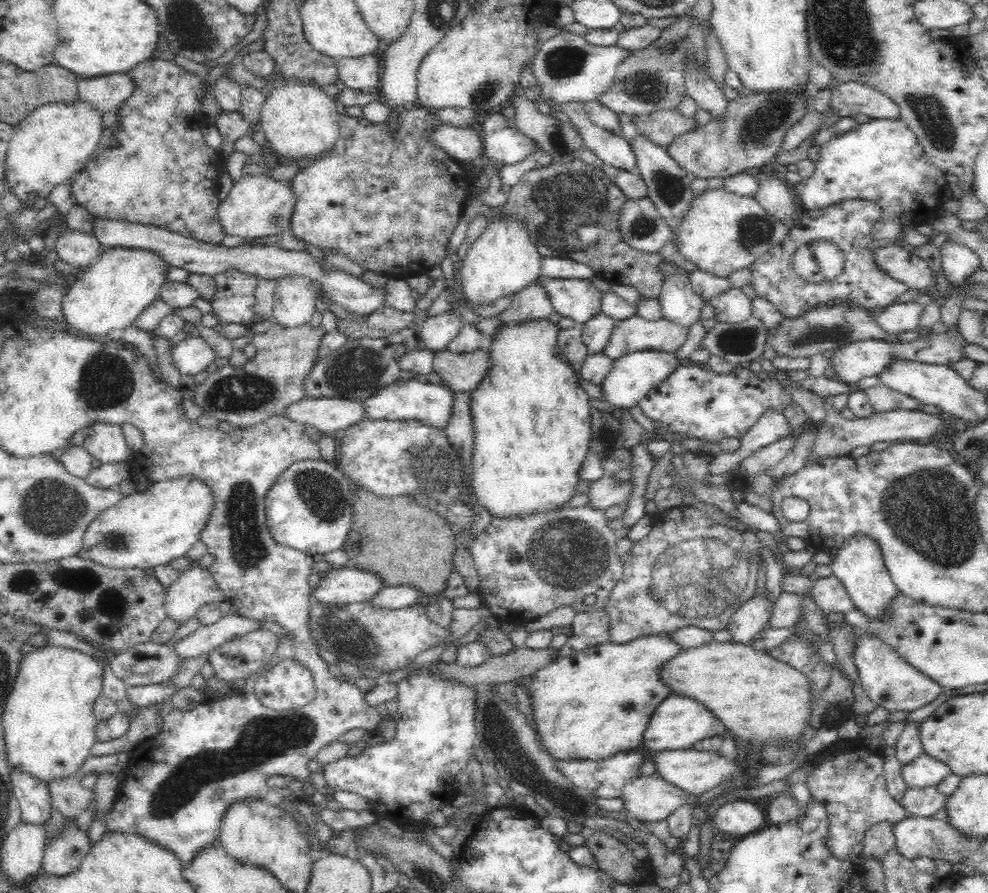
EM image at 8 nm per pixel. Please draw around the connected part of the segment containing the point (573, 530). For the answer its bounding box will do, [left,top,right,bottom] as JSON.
[469,504,623,625]

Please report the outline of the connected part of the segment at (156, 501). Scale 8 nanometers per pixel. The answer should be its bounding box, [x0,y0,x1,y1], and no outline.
[77,477,214,568]

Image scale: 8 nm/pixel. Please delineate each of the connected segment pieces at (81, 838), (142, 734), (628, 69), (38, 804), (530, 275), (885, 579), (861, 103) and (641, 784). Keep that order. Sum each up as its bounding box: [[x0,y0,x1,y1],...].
[[42,819,90,877],[91,703,164,756],[599,13,711,117],[11,771,53,826],[457,220,540,307],[831,535,899,620],[832,82,900,120],[620,773,697,822]]

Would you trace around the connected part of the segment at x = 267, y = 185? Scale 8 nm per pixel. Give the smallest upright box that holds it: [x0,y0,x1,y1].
[217,173,295,239]

